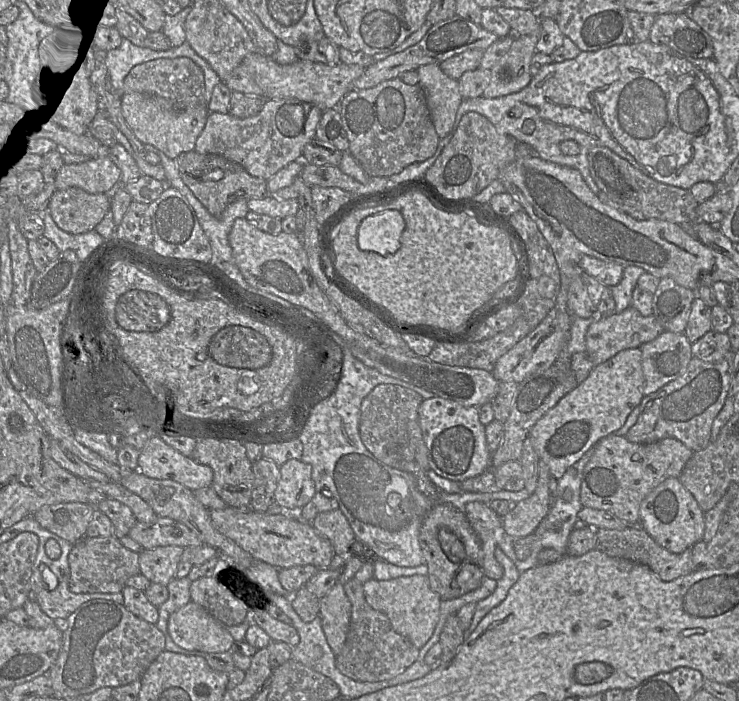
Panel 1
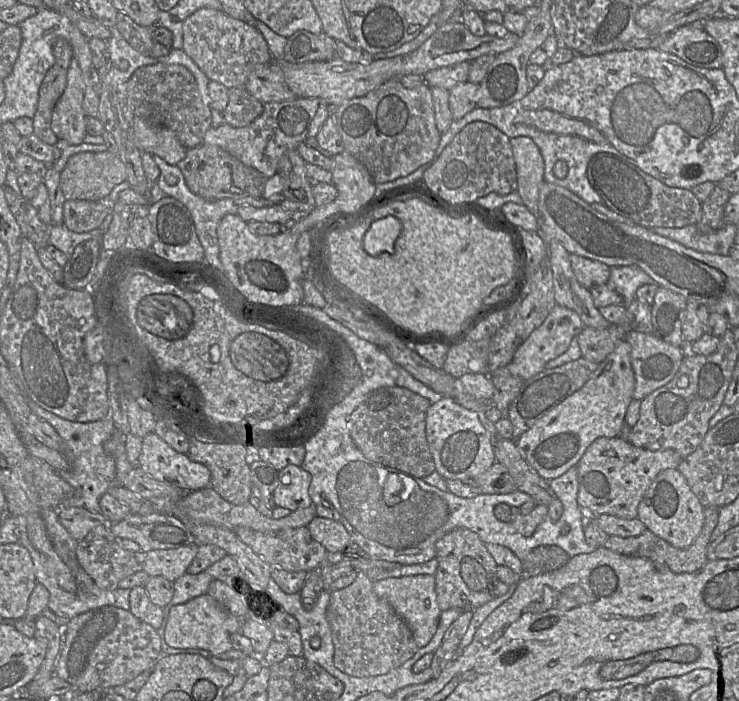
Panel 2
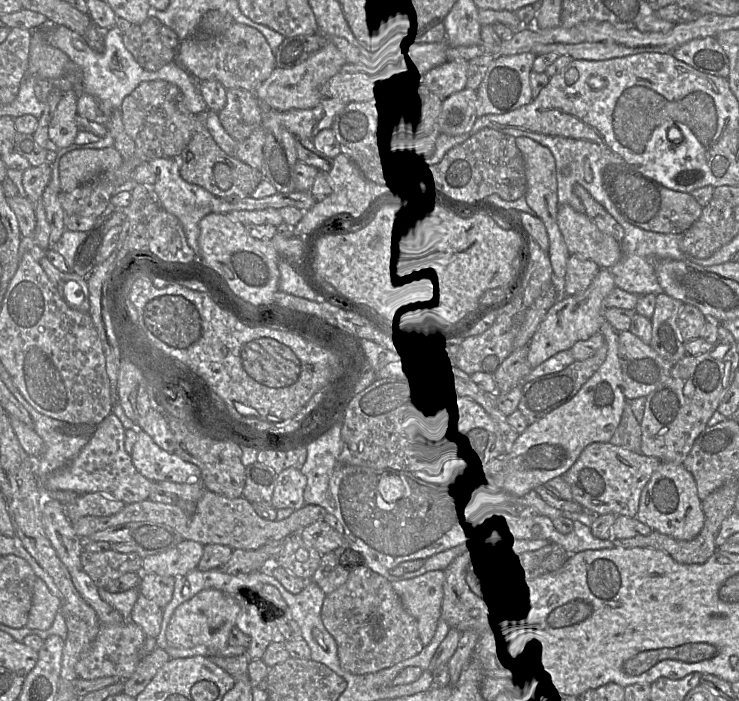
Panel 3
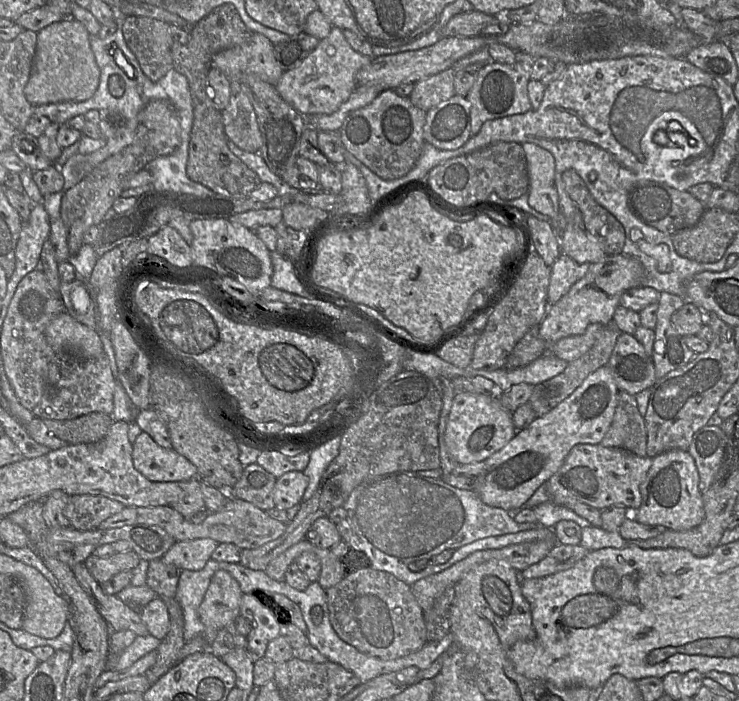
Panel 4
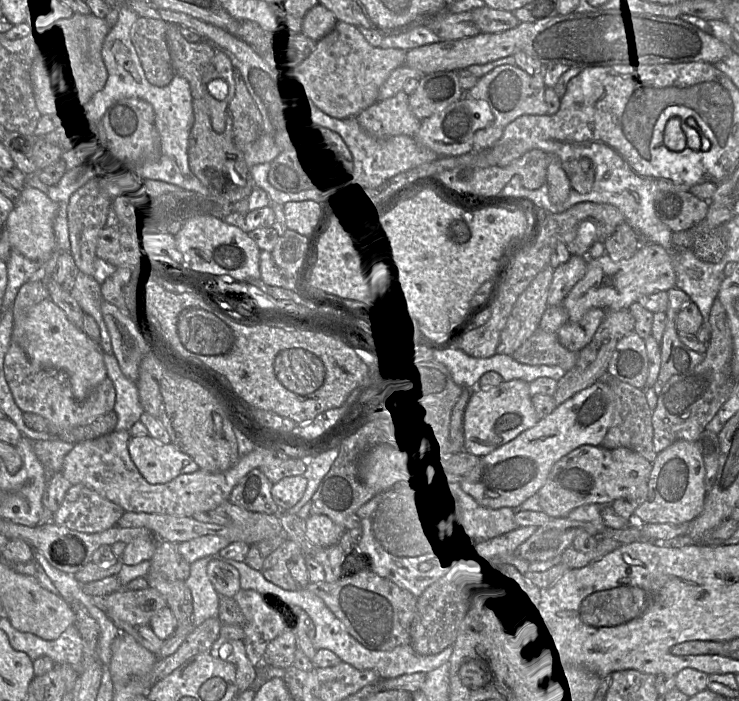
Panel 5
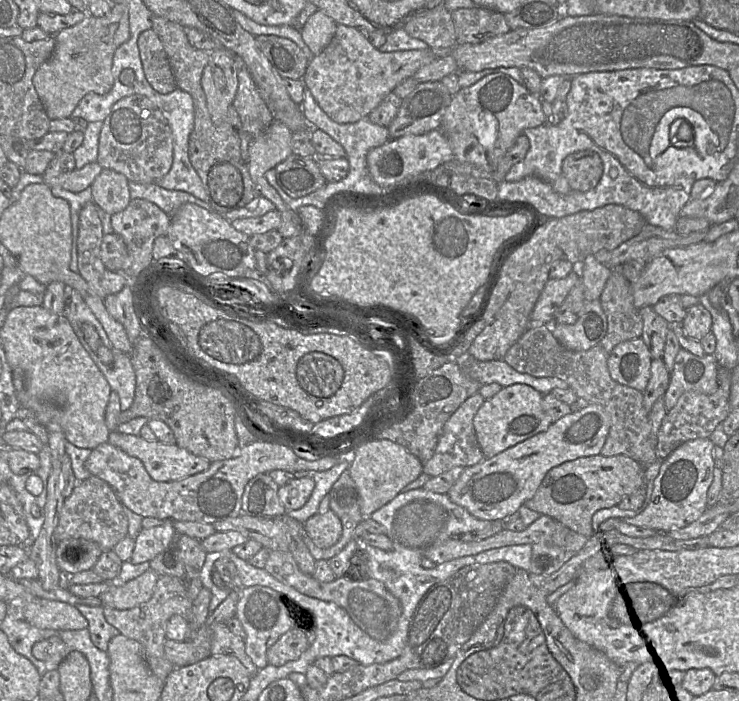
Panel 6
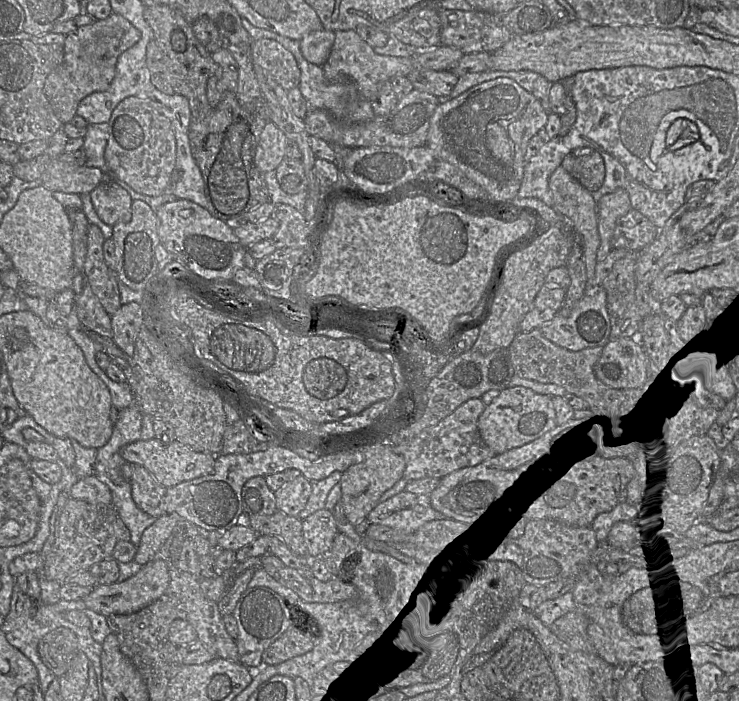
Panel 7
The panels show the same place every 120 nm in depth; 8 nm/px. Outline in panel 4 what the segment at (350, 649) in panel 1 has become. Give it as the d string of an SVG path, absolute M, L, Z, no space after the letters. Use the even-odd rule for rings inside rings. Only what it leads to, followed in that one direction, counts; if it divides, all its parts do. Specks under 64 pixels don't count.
M371 567L359 569L325 590L330 623L345 643L383 660L393 660L422 649L428 642L423 610L411 586L388 572Z

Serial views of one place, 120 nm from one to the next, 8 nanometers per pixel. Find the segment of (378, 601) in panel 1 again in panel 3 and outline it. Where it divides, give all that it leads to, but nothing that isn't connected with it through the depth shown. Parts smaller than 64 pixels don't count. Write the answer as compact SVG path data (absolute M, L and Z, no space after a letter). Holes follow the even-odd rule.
M440 570L391 583L405 610L417 621L423 646L433 639L442 617L444 579L445 574Z

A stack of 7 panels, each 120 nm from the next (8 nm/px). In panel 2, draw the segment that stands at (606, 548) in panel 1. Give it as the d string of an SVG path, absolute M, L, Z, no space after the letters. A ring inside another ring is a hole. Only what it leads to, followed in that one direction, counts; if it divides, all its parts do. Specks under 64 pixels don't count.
M721 507L705 508L705 522L702 531L688 548L676 548L666 540L654 534L649 529L646 529L642 534L636 537L621 537L610 535L604 543L604 547L626 556L649 558L655 563L667 567L674 573L695 572L701 569L708 562L707 548L711 541L711 535L718 523L719 508Z

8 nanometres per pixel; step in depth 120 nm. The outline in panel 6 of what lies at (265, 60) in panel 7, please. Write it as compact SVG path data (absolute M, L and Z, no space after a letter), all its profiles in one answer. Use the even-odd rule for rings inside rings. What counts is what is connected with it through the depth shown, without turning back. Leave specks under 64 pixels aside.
M260 35L256 37L256 42L282 78L303 79L309 59L292 40L276 35Z

